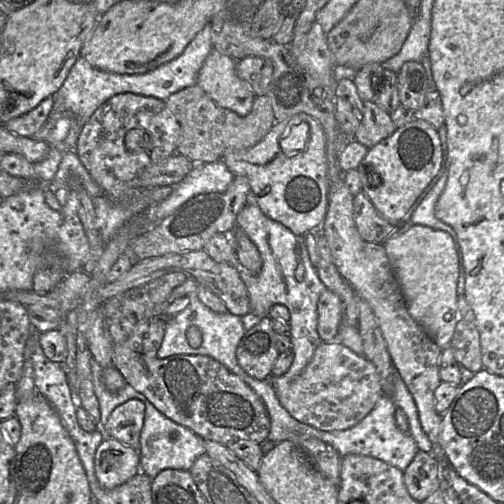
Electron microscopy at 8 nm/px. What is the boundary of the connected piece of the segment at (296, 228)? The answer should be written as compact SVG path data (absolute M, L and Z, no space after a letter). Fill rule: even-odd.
M305 113L292 115L282 121L275 121L268 133L254 146L229 152L223 161L234 176L248 178L251 188L251 199L247 203L256 203L269 218L283 224L296 235L315 232L322 225L328 208L329 176L327 168L326 137L321 124ZM307 123L309 138L305 147L292 155L286 155L280 146L282 135L288 132L293 124Z

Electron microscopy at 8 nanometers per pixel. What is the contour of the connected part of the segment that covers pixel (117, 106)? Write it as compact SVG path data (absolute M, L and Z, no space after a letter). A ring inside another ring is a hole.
M131 92L119 93L100 105L84 124L76 153L104 195L118 204L133 208L138 201L137 193L141 190L135 184L135 179L143 169L175 154L180 134L181 126L167 108L166 101ZM133 129L147 132L148 147L136 150L127 147L126 135Z

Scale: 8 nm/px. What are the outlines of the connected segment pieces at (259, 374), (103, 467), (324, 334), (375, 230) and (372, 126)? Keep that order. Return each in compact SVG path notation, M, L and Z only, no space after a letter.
M261 317L260 322L246 331L237 349L239 366L251 377L258 380L270 379L273 365L281 354L277 350L271 317Z
M106 437L97 448L94 460L97 480L107 490L124 484L141 471L139 451L111 437Z
M326 288L319 296L317 312L317 330L322 342L331 342L337 339L338 329L341 324L339 296Z
M362 190L353 197L353 212L357 230L362 239L367 242L383 244L393 233L397 231L399 227L403 225L393 224L381 216Z
M363 101L363 115L353 139L368 149L374 147L397 129L390 114L374 101Z

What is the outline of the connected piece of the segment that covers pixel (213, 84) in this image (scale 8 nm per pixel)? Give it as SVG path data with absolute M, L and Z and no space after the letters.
M213 48L198 73L196 85L218 106L245 116L251 111L256 95L248 83L238 77L236 63L232 57Z

